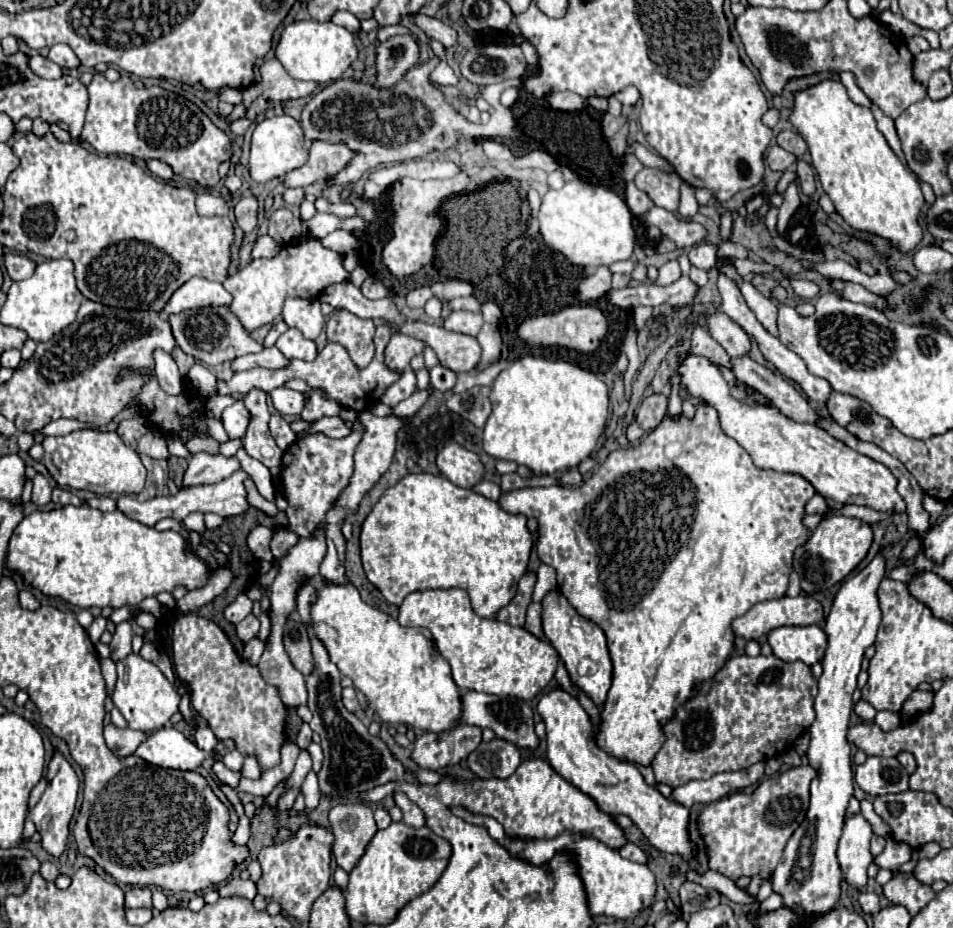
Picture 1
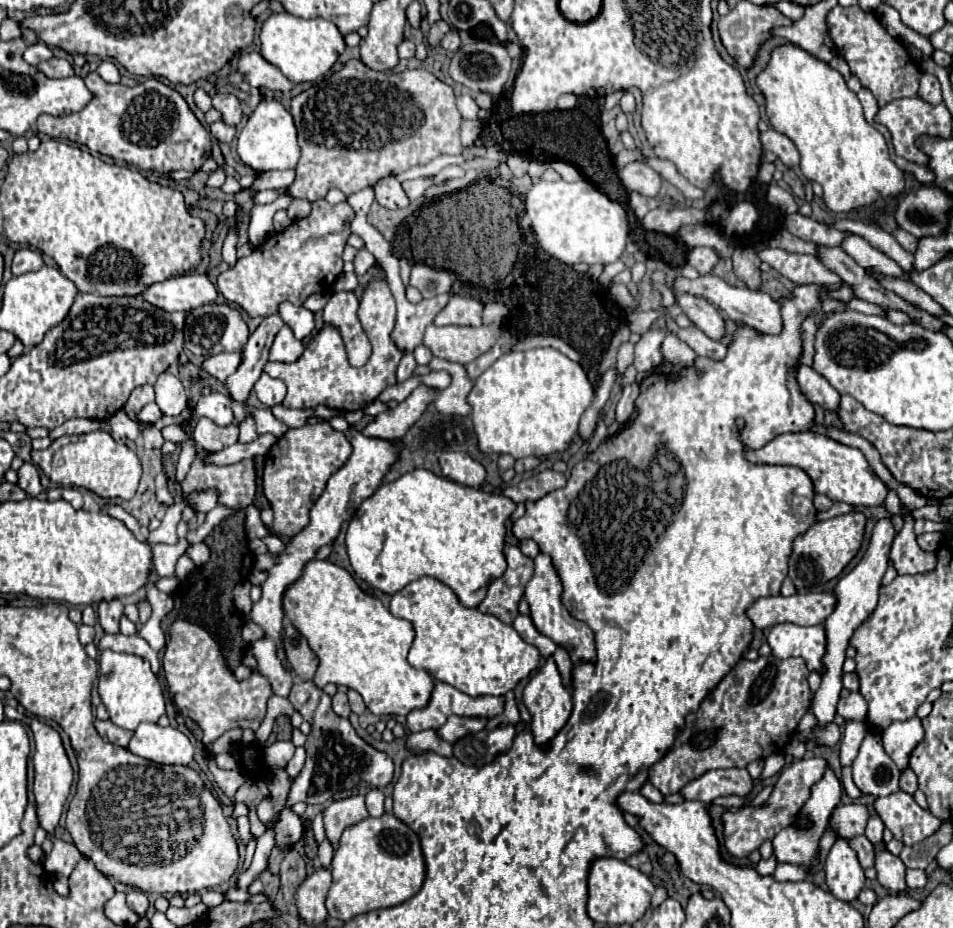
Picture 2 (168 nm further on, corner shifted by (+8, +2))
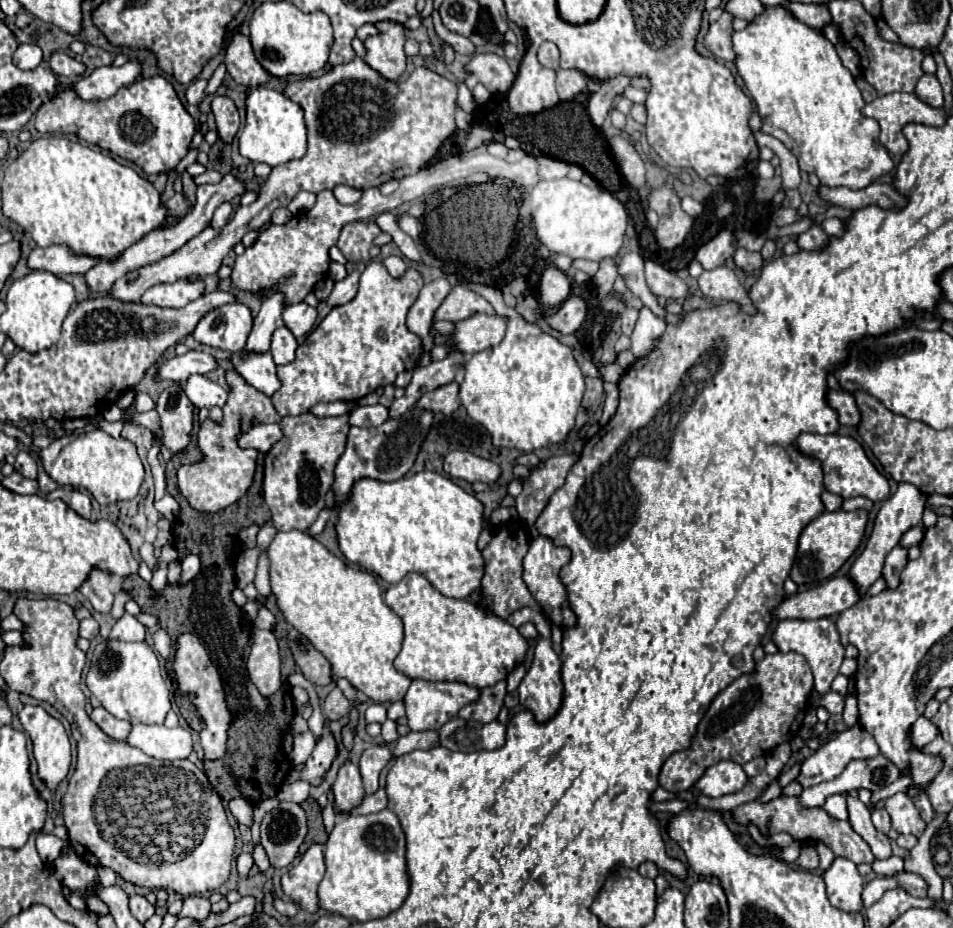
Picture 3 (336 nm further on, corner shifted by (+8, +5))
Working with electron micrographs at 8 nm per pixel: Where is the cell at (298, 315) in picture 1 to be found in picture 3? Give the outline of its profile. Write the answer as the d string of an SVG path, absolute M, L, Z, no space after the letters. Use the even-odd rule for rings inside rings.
M298 303L298 305L288 305L282 313L286 327L296 335L296 337L304 337L312 331L314 323L316 323L316 309L306 305L306 303Z

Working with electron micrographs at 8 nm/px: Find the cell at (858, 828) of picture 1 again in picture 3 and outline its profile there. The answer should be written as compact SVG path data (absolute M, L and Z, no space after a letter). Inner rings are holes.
M836 857L832 865L824 871L824 881L826 881L826 891L828 899L834 907L842 911L860 911L862 909L862 887L864 879L858 873L858 867L854 861L846 857Z

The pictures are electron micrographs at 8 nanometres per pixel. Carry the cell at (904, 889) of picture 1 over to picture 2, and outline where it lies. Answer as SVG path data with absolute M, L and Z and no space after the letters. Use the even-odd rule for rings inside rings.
M886 842L874 844L874 852L876 852L874 868L878 870L878 882L892 892L906 892L906 880L904 880L906 866L904 866L904 862L886 850Z

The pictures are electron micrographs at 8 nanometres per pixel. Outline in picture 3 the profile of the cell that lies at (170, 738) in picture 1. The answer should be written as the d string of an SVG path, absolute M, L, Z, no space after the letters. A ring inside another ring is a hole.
M134 725L126 741L150 757L166 761L186 759L192 753L190 731L182 727L168 729L164 725Z

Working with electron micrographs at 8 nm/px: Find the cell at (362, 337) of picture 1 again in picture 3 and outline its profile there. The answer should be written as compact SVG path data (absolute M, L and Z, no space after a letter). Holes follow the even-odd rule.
M352 271L352 273L348 273L346 279L338 281L334 285L330 297L326 299L326 303L330 307L336 307L336 305L346 305L348 301L352 301L356 297L356 291L358 291L358 277L360 277L360 273Z

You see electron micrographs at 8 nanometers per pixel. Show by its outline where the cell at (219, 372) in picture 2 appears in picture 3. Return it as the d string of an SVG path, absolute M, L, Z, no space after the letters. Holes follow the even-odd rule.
M188 351L182 357L174 357L164 361L158 367L158 377L172 379L172 381L186 381L194 373L208 373L218 369L218 359L204 351Z

